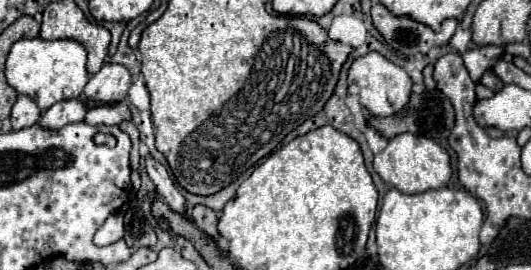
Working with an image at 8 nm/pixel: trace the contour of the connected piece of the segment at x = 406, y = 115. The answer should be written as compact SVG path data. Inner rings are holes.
M438 89L432 93L424 91L422 95L412 93L410 103L402 111L390 117L372 115L370 125L386 139L392 139L400 133L414 133L442 141L452 129L452 105Z

